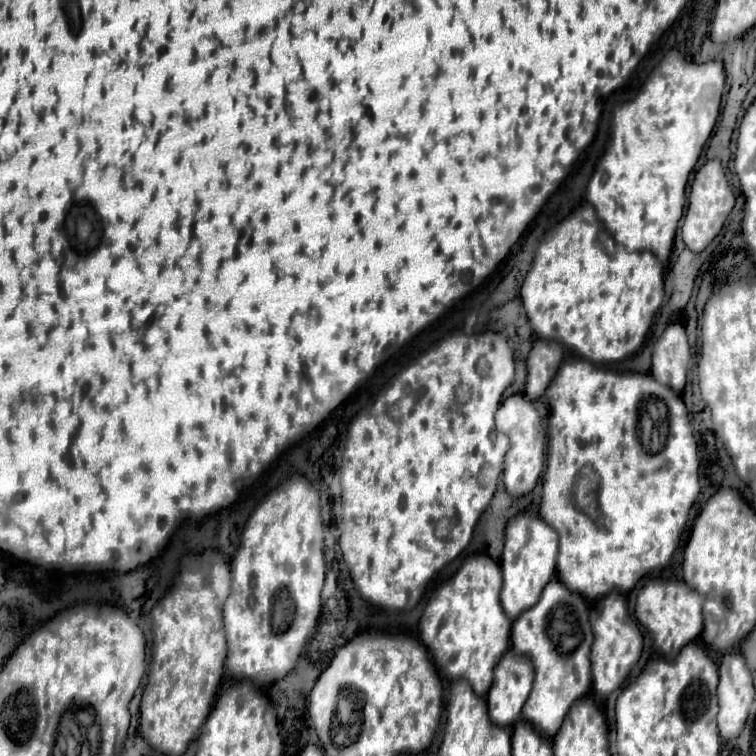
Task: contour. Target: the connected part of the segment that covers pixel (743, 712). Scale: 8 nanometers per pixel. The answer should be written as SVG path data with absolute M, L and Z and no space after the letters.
M729 652L729 656L721 656L719 662L719 738L729 742L737 738L749 716L755 688L751 672L745 666L743 654Z

